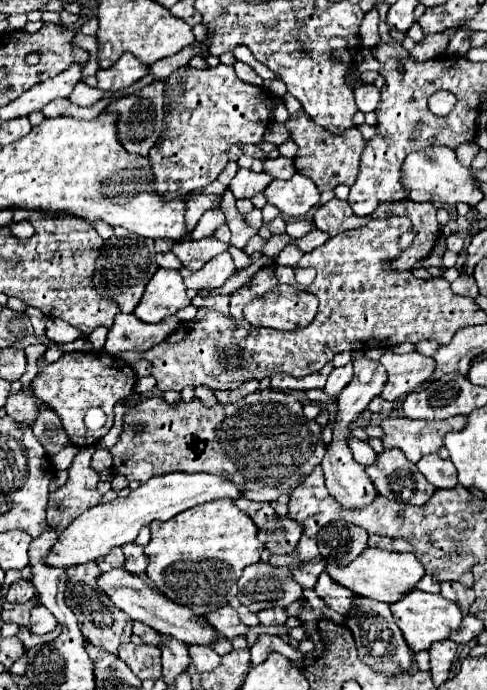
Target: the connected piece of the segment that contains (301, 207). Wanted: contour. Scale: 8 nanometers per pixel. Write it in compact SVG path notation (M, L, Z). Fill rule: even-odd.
M294 174L290 180L272 180L266 188L266 200L288 218L302 218L318 204L320 192L312 180Z

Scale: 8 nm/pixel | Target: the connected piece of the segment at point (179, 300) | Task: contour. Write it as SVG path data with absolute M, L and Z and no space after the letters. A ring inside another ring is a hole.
M158 268L146 284L146 292L134 314L144 322L160 322L162 318L176 314L188 304L190 298L186 296L186 286L180 270Z

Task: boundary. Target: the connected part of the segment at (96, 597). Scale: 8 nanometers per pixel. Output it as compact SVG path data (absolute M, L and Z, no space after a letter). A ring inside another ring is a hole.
M96 562L92 564L84 564L84 566L74 566L68 568L68 586L66 586L66 604L72 608L72 612L76 612L78 624L84 632L84 636L88 638L90 644L116 654L118 648L122 644L130 642L132 636L132 620L128 620L128 616L124 616L124 612L120 612L120 608L116 608L108 596L104 596L104 592L100 592L100 588L96 588L96 576L100 574L100 568L96 566Z

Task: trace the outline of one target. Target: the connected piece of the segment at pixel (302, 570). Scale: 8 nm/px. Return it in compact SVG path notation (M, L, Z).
M322 558L310 560L310 562L306 562L304 566L300 566L300 568L292 570L292 574L294 574L296 582L298 582L302 588L314 590L314 584L316 584L318 576L324 572L324 568L322 568L322 566L318 566L318 564L320 564L320 560L322 560Z

